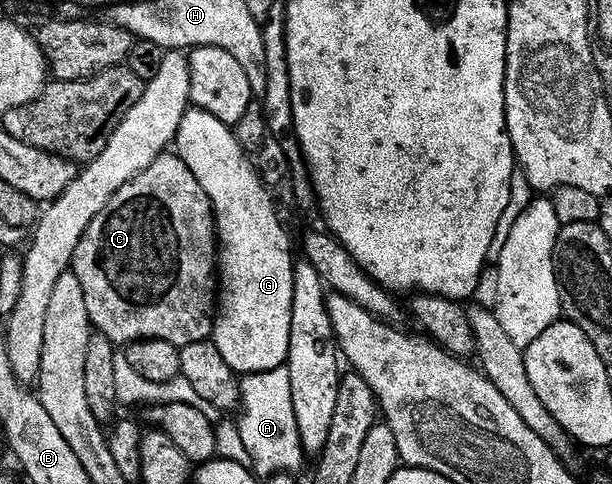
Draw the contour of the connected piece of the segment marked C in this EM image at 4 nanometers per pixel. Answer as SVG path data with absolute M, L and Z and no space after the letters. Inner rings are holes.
M166 152L146 172L142 172L86 228L82 240L72 257L71 273L78 276L82 283L82 292L86 292L86 312L90 312L90 320L97 335L104 335L109 341L117 344L131 344L133 342L145 342L146 340L166 340L166 344L175 346L189 346L199 342L207 342L213 337L216 328L216 315L218 313L218 243L216 241L216 217L212 214L210 196L202 192L202 184L194 180L194 172L186 168L180 155L175 152Z

